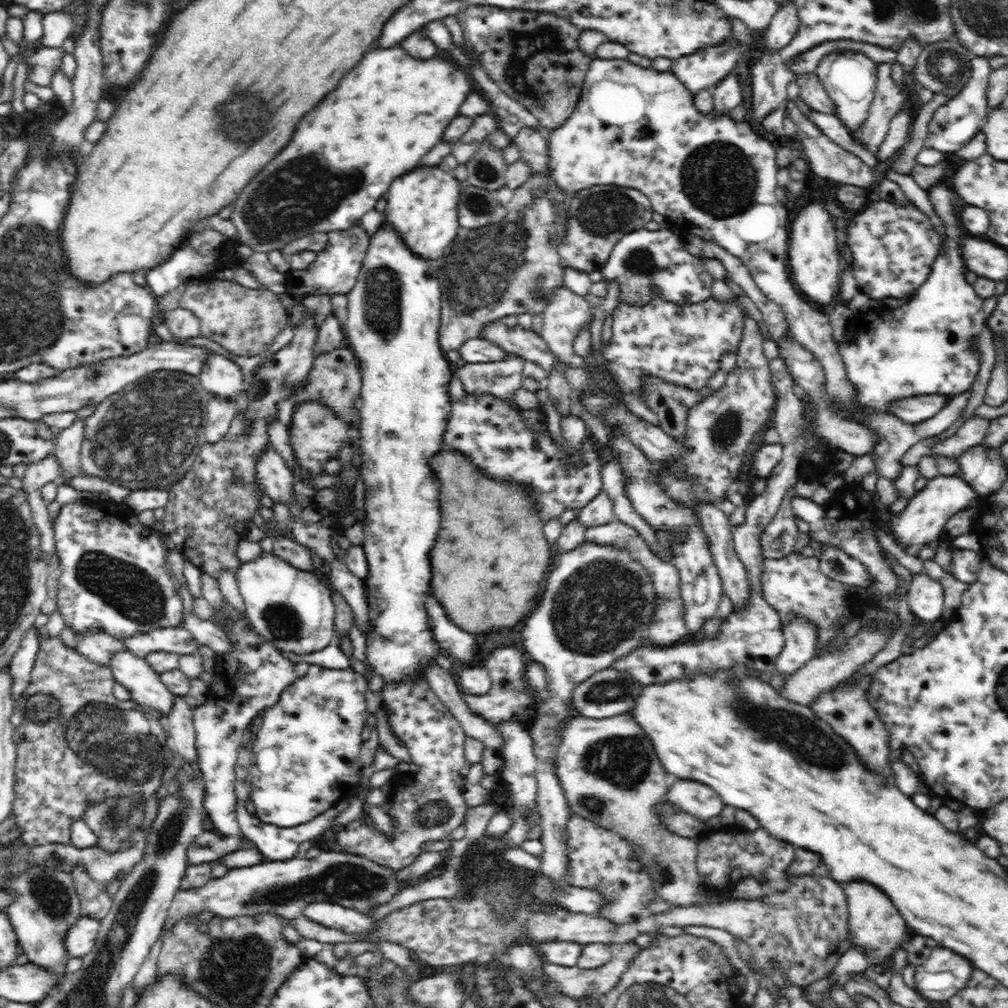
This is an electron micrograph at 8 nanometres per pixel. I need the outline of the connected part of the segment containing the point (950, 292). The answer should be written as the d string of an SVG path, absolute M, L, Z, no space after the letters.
M944 178L938 184L936 184L932 189L928 190L928 197L930 202L934 206L934 211L936 211L936 215L944 221L944 225L946 228L947 239L945 242L941 244L941 248L939 249L939 255L936 256L936 260L934 260L934 264L932 264L932 268L930 270L930 274L928 274L928 278L926 278L926 282L917 288L914 293L912 293L912 298L908 300L904 305L900 306L895 310L886 310L880 308L878 310L870 310L861 312L859 315L856 315L856 318L850 322L845 330L845 342L838 346L838 353L842 355L842 361L844 361L844 367L846 367L846 375L848 375L848 379L850 379L850 385L854 385L854 391L856 391L856 398L854 398L854 402L850 404L850 406L839 406L839 404L835 404L836 400L831 400L831 396L828 394L828 401L830 401L830 405L832 405L832 409L838 413L838 415L842 415L842 417L846 417L848 420L856 421L861 419L864 416L861 416L861 410L857 410L857 407L864 407L864 409L872 409L872 411L876 411L880 414L888 413L889 407L895 400L901 398L908 398L911 396L918 395L927 395L927 394L941 394L946 397L954 397L958 396L958 394L962 394L962 392L966 392L966 390L970 390L972 384L974 384L974 378L978 374L979 369L979 357L978 357L978 348L973 348L975 345L975 340L978 338L977 336L980 334L982 328L984 328L984 323L986 322L986 312L983 310L983 302L981 296L976 294L974 287L970 285L966 279L964 278L964 270L968 269L961 257L962 251L960 251L960 246L962 246L962 240L969 236L962 227L962 219L960 219L960 214L962 214L962 208L966 206L966 203L958 197L958 193L952 189L952 185L950 185L950 178Z

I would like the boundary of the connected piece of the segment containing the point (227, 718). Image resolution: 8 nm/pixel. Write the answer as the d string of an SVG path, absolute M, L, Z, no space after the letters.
M224 600L224 610L214 612L211 620L222 628L233 647L232 653L216 654L213 684L205 703L193 708L196 751L198 751L197 770L204 778L204 808L208 825L220 836L242 836L236 819L235 766L240 752L244 731L256 716L278 702L282 692L296 682L295 666L284 658L283 653L262 635L244 622L236 609Z

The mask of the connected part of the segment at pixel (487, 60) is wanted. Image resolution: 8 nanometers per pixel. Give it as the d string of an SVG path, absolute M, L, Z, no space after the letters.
M470 5L455 14L463 30L463 40L479 56L479 62L492 80L508 95L525 106L539 120L544 131L562 126L588 84L590 64L594 56L584 55L578 47L578 37L582 30L568 22L567 18L553 12L535 10L510 10L490 5Z

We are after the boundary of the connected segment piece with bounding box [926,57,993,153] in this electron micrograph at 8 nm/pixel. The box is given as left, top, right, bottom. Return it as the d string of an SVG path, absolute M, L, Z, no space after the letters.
M986 57L973 58L970 61L971 79L967 82L967 85L962 87L959 95L950 98L936 109L928 127L926 147L933 148L941 153L955 153L967 142L970 142L976 134L982 132L989 112L988 103L985 102L987 99L985 92L987 91L990 74L993 71L988 59Z

